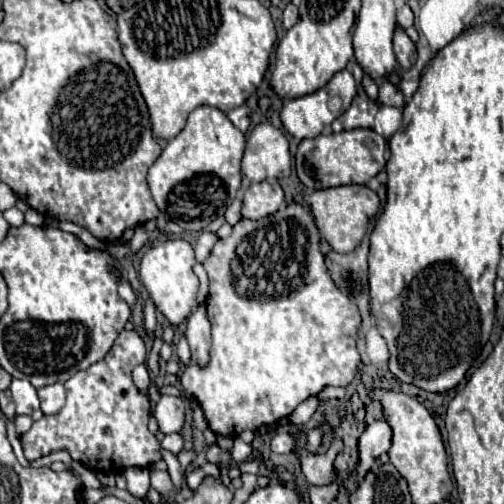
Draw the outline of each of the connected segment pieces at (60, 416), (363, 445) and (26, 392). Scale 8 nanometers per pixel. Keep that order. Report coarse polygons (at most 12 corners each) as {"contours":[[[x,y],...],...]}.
{"contours":[[[137,331],[65,381],[67,401],[21,437],[35,461],[65,449],[91,471],[161,459],[131,371]],[[367,425],[359,437],[359,463],[353,479],[359,483],[381,453],[391,447],[389,425]],[[13,379],[11,393],[17,415],[31,415],[39,407],[37,389]]]}

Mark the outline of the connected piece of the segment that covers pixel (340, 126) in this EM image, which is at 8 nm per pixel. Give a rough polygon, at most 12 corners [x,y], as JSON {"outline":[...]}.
{"outline":[[369,97],[351,107],[331,123],[335,133],[371,129],[377,107]]}

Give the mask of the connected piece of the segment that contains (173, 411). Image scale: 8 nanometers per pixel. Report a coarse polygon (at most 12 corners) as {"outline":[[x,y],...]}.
{"outline":[[161,395],[155,419],[161,433],[179,433],[185,423],[181,397]]}

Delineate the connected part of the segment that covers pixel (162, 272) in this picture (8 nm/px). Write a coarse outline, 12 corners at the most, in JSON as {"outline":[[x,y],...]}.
{"outline":[[149,247],[139,265],[155,307],[179,325],[197,305],[193,247]]}

